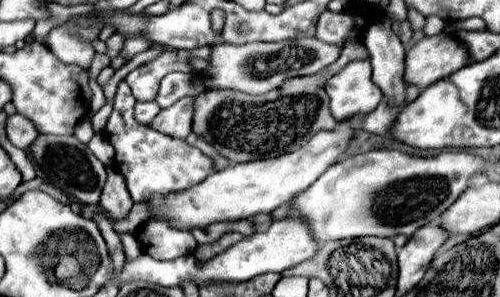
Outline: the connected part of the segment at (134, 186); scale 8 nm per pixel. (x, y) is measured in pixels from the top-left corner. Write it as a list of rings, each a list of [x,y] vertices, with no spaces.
[[[121,81],[105,133],[109,135],[109,141],[115,147],[115,165],[125,177],[127,189],[135,203],[149,201],[149,197],[153,195],[167,195],[181,189],[189,189],[201,183],[209,173],[213,173],[211,157],[203,155],[197,147],[191,147],[183,139],[163,135],[147,125],[137,123],[133,117],[133,105],[135,97],[131,95],[131,89],[125,81]]]

